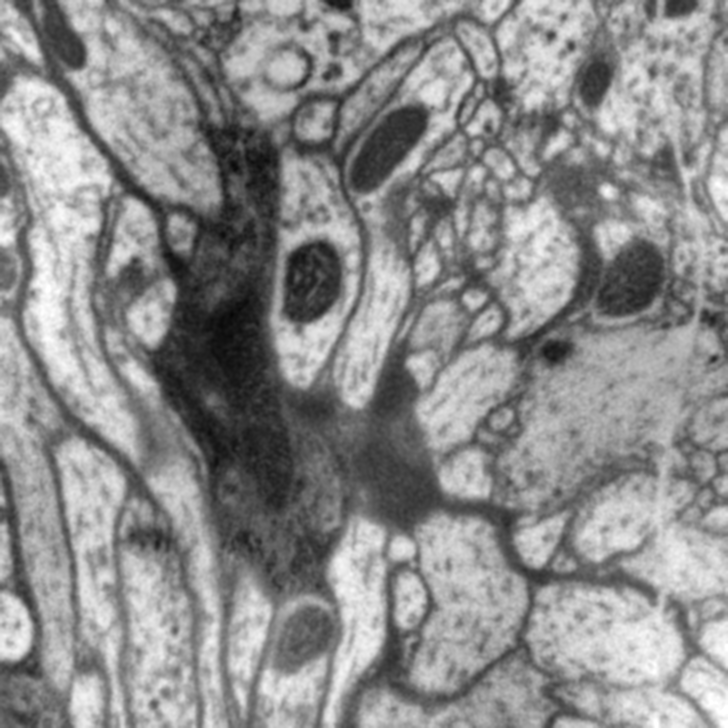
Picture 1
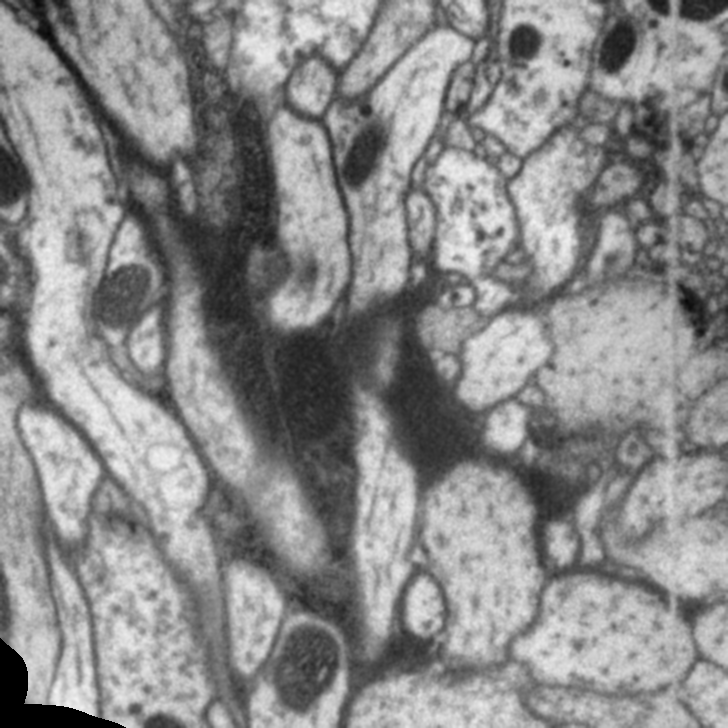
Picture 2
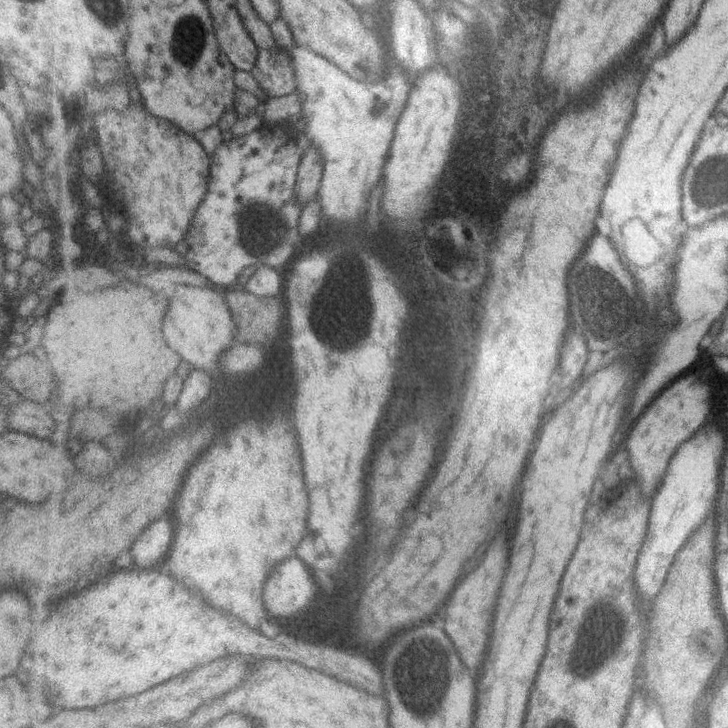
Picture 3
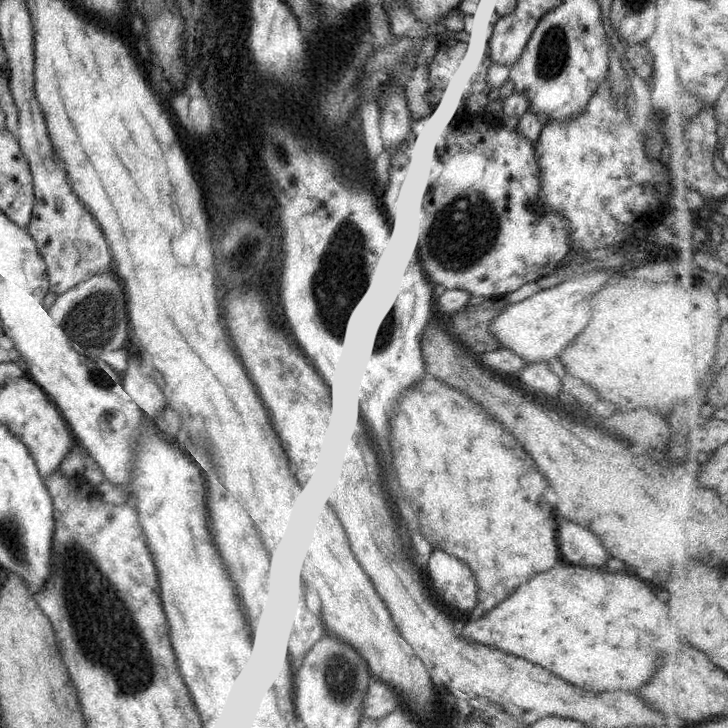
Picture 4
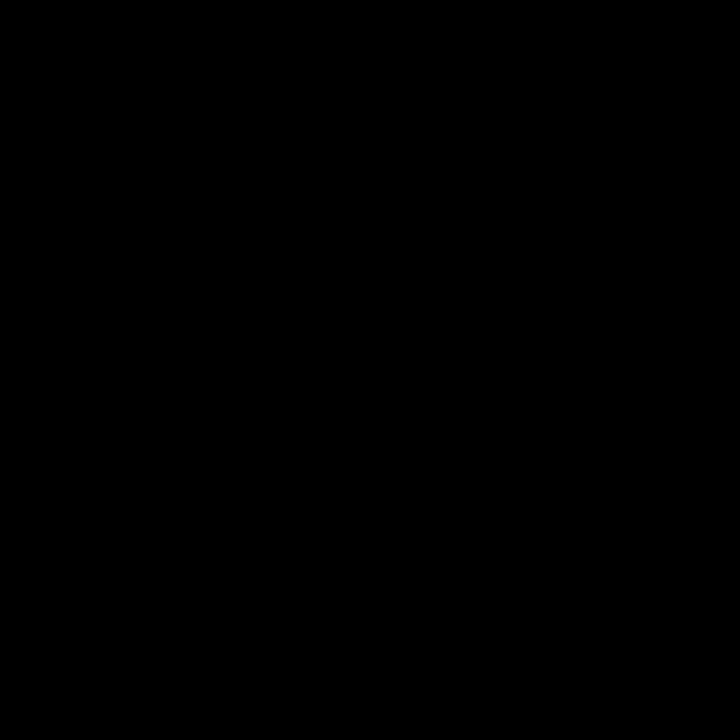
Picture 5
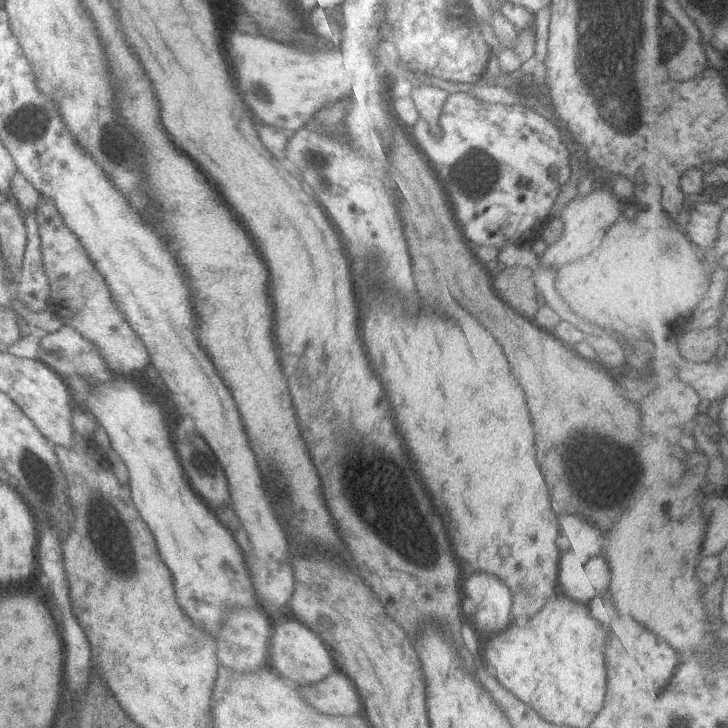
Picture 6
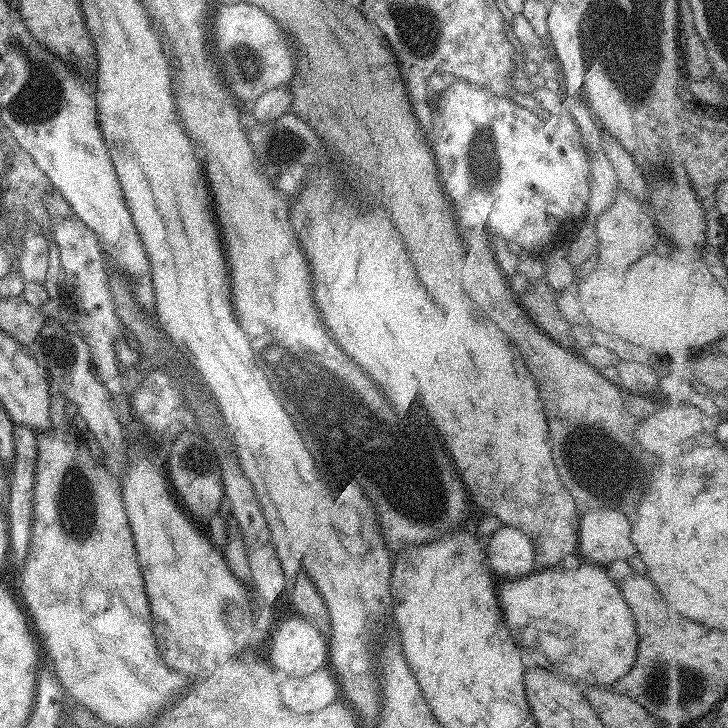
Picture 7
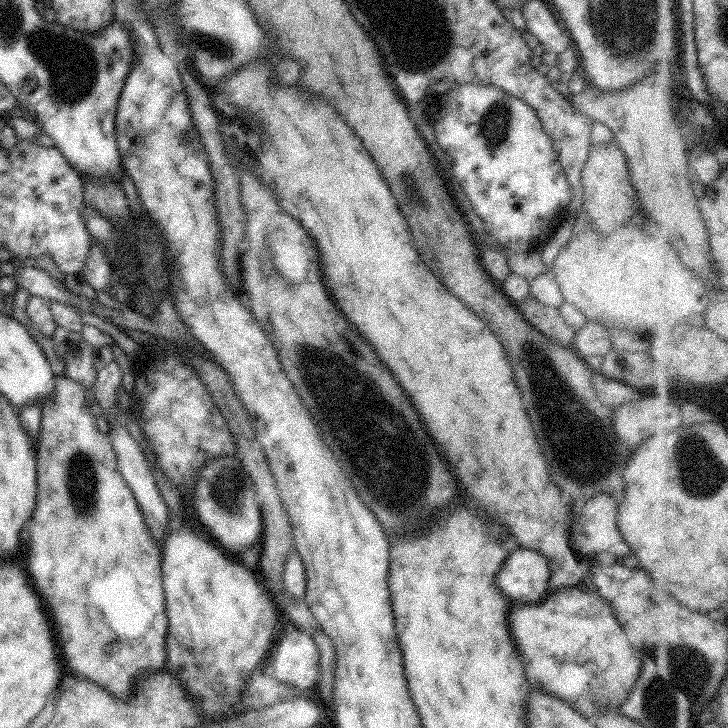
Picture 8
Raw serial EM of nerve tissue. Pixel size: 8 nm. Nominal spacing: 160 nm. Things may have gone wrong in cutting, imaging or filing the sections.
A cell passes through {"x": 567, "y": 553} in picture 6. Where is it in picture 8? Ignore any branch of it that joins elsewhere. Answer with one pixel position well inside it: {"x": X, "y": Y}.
{"x": 594, "y": 530}

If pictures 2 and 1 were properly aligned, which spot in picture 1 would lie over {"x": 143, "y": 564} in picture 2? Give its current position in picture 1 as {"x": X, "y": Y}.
{"x": 155, "y": 557}

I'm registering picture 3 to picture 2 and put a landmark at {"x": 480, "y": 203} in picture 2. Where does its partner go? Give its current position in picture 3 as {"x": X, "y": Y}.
{"x": 243, "y": 192}

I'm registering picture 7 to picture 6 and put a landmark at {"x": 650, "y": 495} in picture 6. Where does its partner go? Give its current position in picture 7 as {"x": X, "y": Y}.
{"x": 667, "y": 502}

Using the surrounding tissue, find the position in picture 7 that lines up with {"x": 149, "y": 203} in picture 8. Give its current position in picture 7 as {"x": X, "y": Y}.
{"x": 136, "y": 206}

